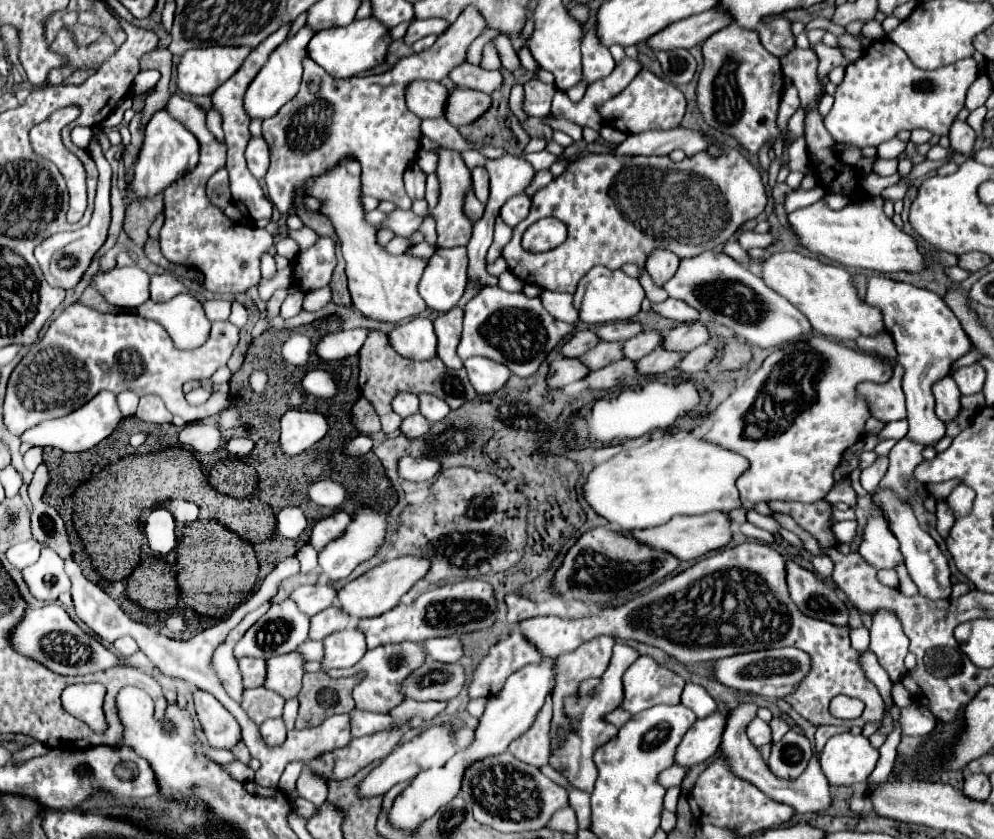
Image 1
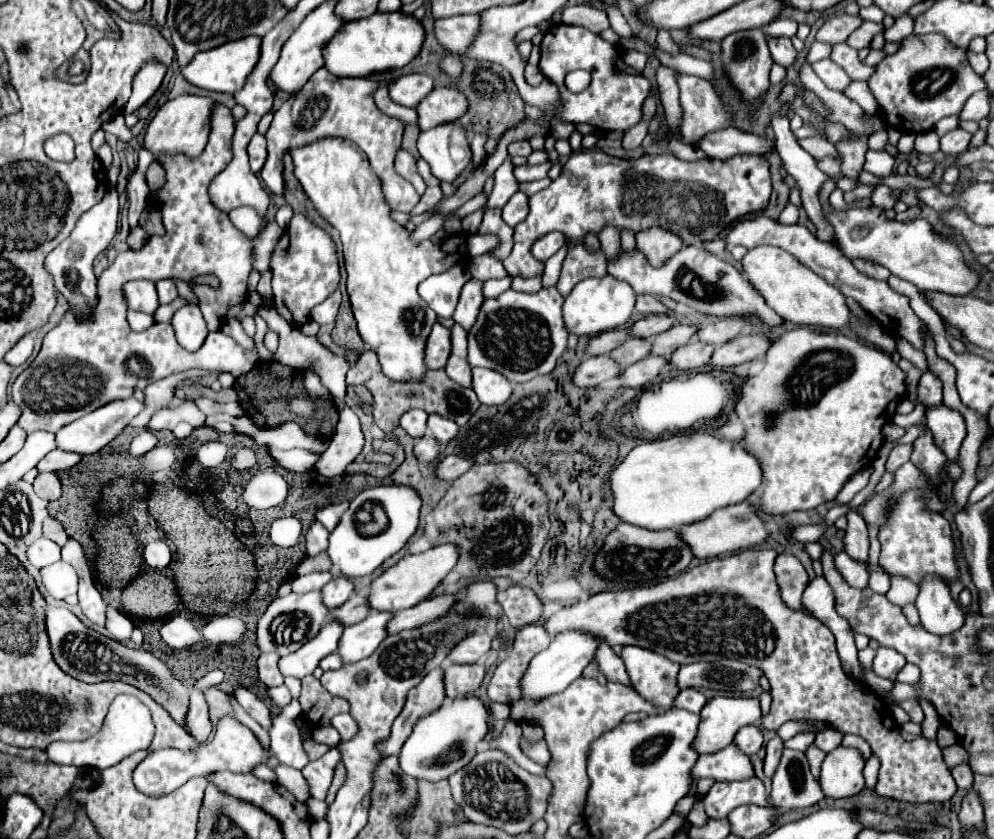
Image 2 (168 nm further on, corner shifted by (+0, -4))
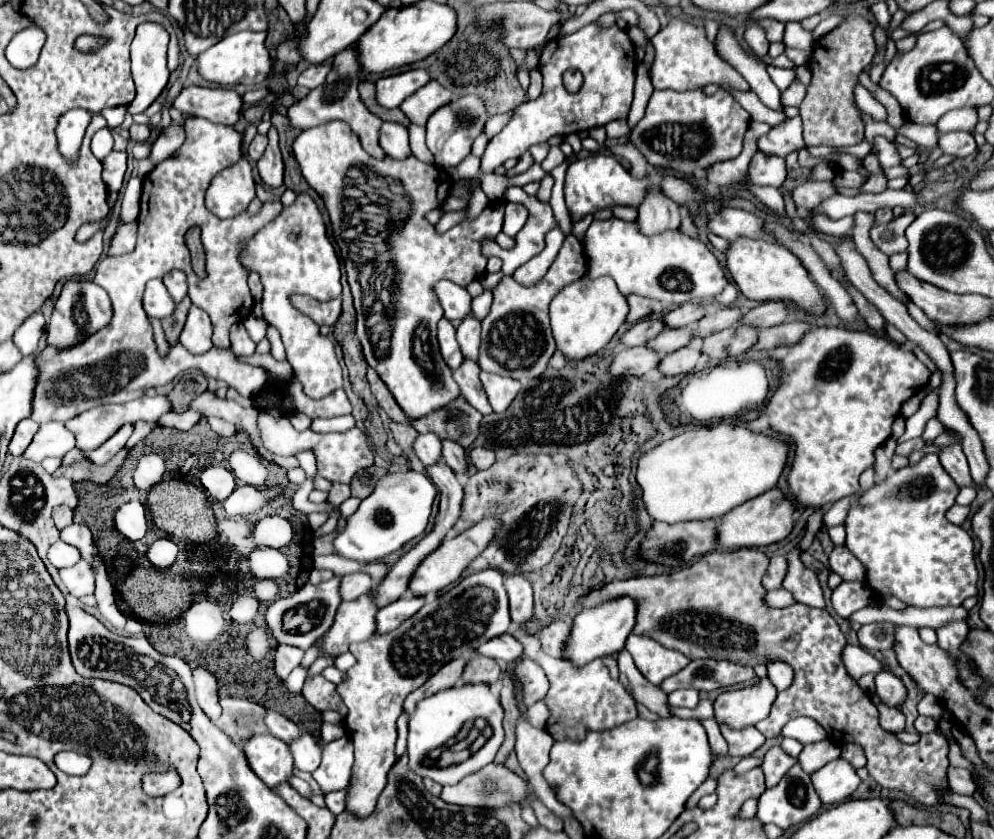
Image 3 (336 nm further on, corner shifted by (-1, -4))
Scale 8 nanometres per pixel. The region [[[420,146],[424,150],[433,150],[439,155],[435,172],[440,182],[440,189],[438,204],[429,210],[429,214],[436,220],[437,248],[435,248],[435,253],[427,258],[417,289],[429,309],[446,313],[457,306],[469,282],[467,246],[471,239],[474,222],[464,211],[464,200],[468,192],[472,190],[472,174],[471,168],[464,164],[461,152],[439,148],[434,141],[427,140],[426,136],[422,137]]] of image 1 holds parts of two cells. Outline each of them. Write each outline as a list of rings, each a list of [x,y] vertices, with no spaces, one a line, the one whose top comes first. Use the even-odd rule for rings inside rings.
[[[426,136],[422,137],[420,146],[424,150],[433,150],[439,155],[435,171],[438,182],[440,182],[439,200],[438,204],[432,210],[429,210],[429,214],[436,220],[437,248],[468,246],[474,222],[472,222],[472,219],[464,211],[464,200],[468,192],[472,190],[471,168],[468,168],[467,164],[464,164],[461,152],[439,148],[439,145],[434,144],[434,141],[427,140]]]
[[[467,246],[435,248],[417,289],[429,309],[446,313],[457,306],[468,280]]]

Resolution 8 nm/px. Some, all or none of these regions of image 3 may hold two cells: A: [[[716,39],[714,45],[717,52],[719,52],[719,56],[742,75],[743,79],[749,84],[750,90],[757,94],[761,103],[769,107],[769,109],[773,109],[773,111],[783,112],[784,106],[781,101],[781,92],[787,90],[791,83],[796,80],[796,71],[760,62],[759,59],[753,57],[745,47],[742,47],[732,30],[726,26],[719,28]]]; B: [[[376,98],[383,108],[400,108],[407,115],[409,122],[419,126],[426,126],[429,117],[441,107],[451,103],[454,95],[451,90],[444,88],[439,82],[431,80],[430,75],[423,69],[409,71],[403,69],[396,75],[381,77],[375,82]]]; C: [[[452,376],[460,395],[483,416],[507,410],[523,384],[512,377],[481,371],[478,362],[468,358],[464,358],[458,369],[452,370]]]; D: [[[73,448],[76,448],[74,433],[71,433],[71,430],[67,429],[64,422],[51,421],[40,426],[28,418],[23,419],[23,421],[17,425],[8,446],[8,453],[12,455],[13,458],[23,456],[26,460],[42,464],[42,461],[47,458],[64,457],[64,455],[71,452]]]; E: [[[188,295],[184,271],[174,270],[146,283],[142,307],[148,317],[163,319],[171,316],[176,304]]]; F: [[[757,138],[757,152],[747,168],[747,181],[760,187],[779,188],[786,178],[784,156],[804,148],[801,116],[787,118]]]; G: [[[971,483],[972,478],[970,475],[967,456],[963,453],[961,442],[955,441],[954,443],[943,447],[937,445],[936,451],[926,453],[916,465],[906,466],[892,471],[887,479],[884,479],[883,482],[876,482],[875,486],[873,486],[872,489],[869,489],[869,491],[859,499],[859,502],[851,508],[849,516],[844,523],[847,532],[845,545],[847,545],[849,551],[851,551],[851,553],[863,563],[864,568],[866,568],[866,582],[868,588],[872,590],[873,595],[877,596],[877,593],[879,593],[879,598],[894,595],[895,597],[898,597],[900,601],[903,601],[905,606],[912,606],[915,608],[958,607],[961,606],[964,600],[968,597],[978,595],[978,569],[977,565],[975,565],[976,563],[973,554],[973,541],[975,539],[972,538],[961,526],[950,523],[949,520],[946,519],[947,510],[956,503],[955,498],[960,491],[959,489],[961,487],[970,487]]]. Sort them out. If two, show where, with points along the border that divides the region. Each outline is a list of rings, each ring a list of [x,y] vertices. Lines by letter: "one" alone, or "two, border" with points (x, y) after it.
A: two, border (766, 64), (765, 70), (780, 92)
B: two, border (432, 80), (413, 92), (400, 107)
C: two, border (481, 371), (479, 373), (480, 383), (493, 411)
D: two, border (40, 426), (21, 453), (22, 455)
E: two, border (161, 277), (168, 295), (175, 304)
F: two, border (758, 150), (771, 155), (783, 158)
G: two, border (936, 450), (940, 464), (960, 487)

